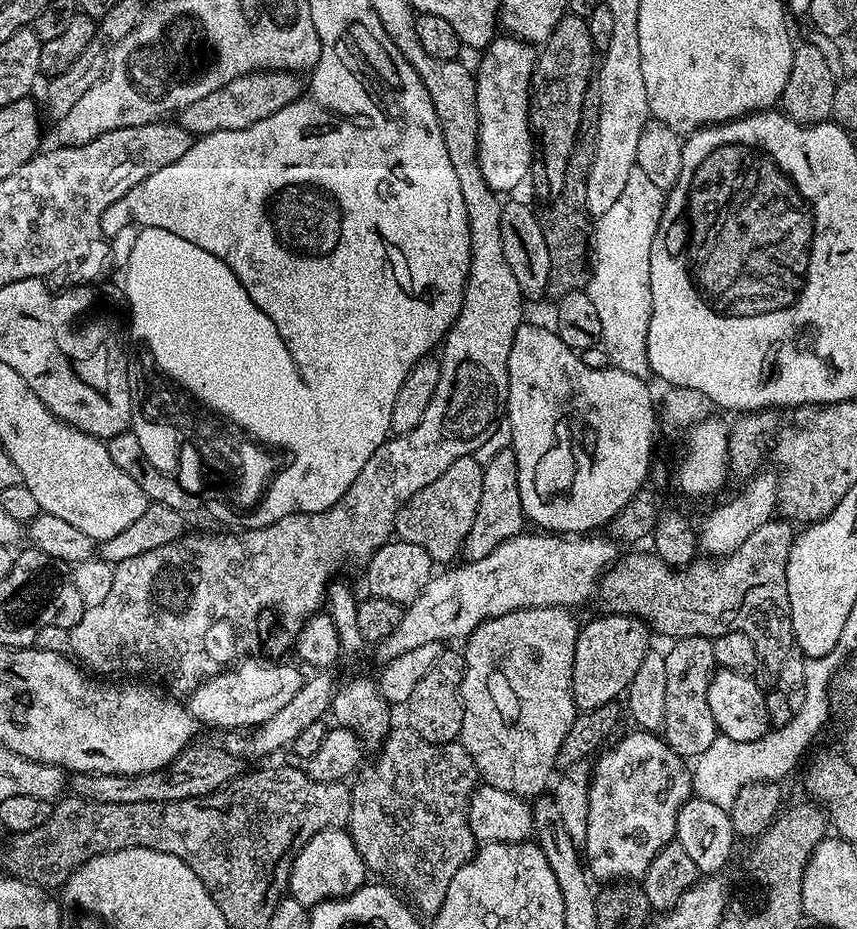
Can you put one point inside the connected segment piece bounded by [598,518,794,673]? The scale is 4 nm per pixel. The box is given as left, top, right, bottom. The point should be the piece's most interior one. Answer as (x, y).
(746, 592)

